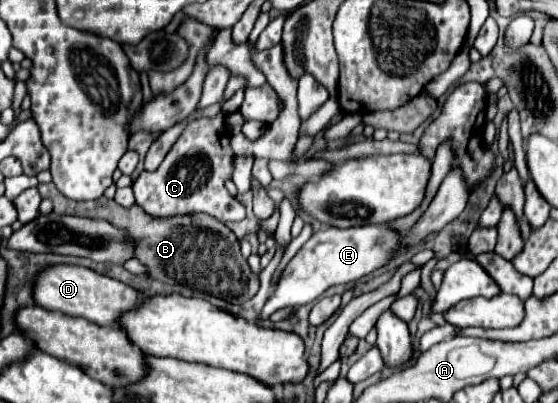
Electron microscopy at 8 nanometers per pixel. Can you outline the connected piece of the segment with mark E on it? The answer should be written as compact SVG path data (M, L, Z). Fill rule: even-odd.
M356 226L356 228L322 228L298 250L298 254L282 270L272 296L268 298L260 318L270 318L284 306L304 306L314 302L324 290L334 284L354 282L372 270L388 264L396 256L398 232L390 226Z

